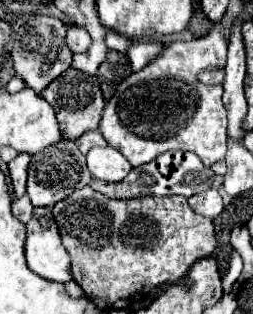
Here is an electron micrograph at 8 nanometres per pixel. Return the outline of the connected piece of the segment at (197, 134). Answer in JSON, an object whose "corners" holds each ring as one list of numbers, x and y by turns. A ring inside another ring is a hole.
{"corners":[[215,27,209,35,193,39,189,43,169,43,165,49,151,59,141,71,131,73,127,79,123,79,113,97,107,101,103,119,99,123,99,129,107,143,121,151,127,161,133,167,145,165,159,157,165,151,179,149,179,151,193,151,199,155,199,159,211,167,213,163,221,161,225,157,225,127,227,127,227,113,221,101,223,87,221,85,203,85,195,79,195,75,205,67,225,67,225,55,227,55,227,41,221,27]]}

